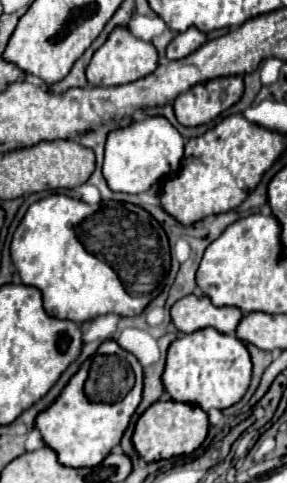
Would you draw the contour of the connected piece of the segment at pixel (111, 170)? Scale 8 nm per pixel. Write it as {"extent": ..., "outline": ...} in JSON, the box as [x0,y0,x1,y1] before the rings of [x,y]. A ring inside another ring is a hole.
{"extent":[104,118,184,194],"outline":[[[144,118],[128,128],[116,130],[108,136],[106,158],[104,158],[104,178],[112,192],[142,194],[152,186],[160,186],[170,174],[180,170],[184,156],[184,138],[166,118]]]}

